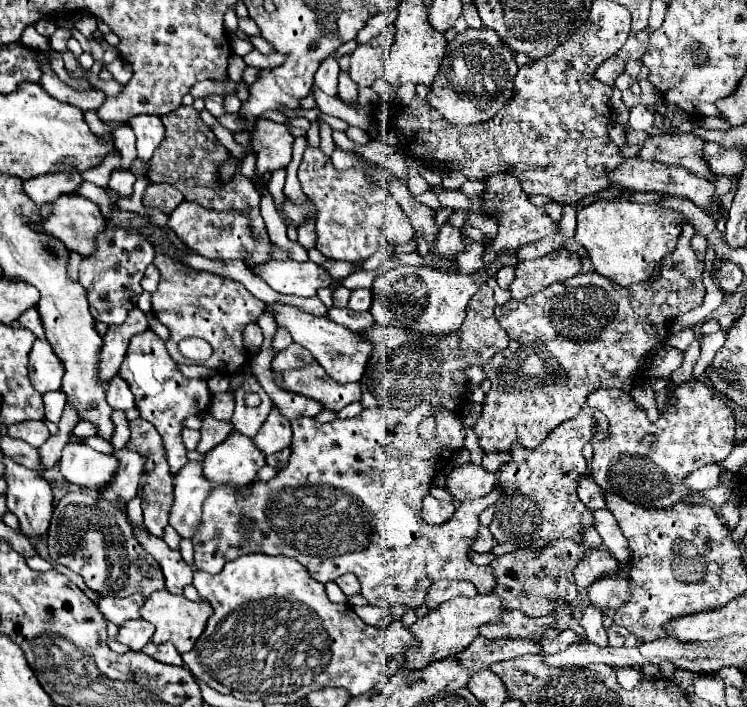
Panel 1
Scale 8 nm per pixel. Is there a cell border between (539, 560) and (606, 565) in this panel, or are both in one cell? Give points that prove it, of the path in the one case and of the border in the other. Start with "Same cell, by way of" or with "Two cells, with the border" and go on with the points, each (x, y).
Two cells, with the border (579, 588), (578, 586), (576, 586), (576, 581), (573, 577), (573, 571), (575, 570), (575, 565), (585, 556), (586, 550)

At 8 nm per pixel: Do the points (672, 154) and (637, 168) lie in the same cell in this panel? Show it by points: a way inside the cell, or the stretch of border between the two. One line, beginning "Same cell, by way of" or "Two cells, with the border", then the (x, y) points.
Two cells, with the border (638, 156), (645, 161), (664, 163), (668, 166), (680, 165), (699, 177), (714, 180)

